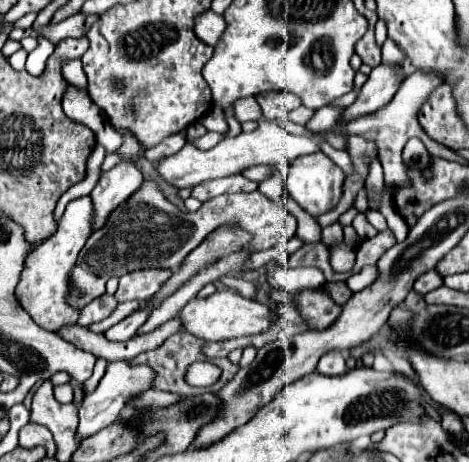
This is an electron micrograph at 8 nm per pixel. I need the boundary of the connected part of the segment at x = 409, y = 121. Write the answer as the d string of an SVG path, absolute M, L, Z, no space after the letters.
M415 71L415 73L411 73L409 77L403 79L397 95L393 97L393 101L387 107L383 107L381 111L377 111L373 115L363 115L359 119L353 119L353 123L347 123L343 127L335 127L335 133L337 135L351 135L351 133L355 133L355 135L373 139L377 143L379 161L381 161L383 171L385 171L385 183L387 185L397 185L397 187L409 187L411 181L405 175L405 165L401 161L401 151L403 151L405 143L411 137L419 137L423 143L425 143L425 139L429 139L425 135L425 131L421 129L419 121L417 121L417 111L419 111L421 103L425 103L425 99L429 97L429 93L435 87L439 87L439 85L441 85L441 79L437 75Z

